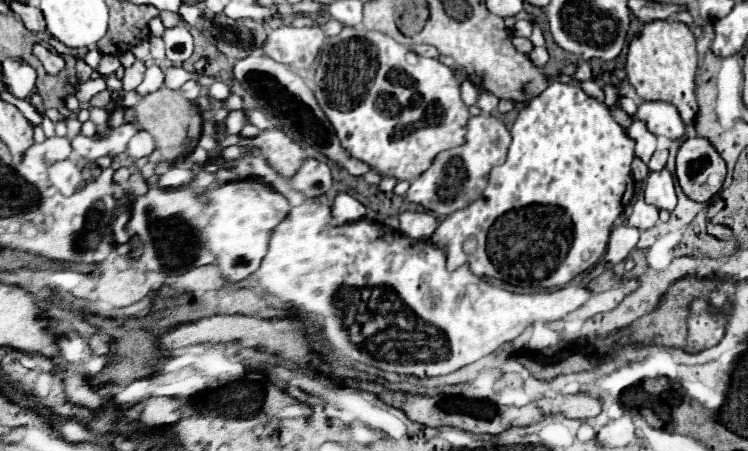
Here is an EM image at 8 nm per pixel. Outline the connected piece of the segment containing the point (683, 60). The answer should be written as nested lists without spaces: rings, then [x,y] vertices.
[[[655,20],[643,26],[637,38],[629,44],[625,72],[631,86],[641,100],[665,100],[675,106],[689,104],[695,98],[697,50],[691,28],[683,22]]]

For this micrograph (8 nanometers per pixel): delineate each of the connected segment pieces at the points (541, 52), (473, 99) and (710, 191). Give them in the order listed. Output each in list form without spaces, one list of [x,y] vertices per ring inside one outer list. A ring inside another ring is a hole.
[[[541,46],[541,48],[533,48],[533,52],[529,54],[529,60],[537,66],[537,68],[543,68],[549,60],[549,54],[547,54],[547,48]]]
[[[465,80],[461,84],[461,98],[467,106],[477,104],[477,96],[479,96],[479,88],[475,88],[475,84],[471,84],[471,80]]]
[[[703,142],[703,148],[679,148],[675,166],[679,186],[695,202],[707,202],[723,186],[725,162],[711,142]]]

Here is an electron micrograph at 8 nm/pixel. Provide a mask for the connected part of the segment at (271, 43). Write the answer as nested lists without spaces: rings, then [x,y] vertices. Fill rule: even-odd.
[[[279,26],[267,34],[263,50],[275,62],[287,64],[295,70],[305,70],[317,58],[323,42],[325,34],[321,28]]]

